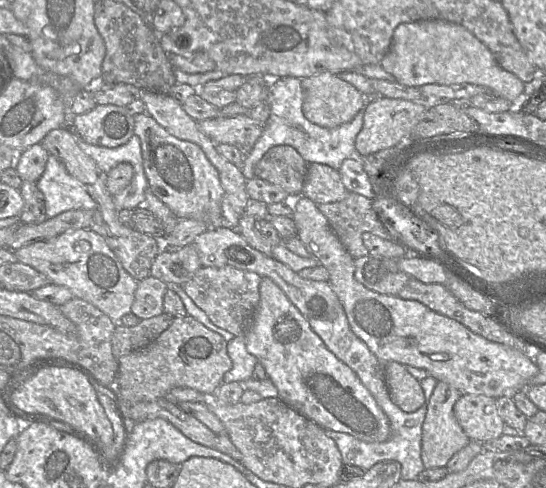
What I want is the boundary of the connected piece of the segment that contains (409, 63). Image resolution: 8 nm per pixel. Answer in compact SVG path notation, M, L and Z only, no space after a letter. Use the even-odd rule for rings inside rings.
M426 19L399 24L389 50L379 63L396 82L420 88L427 84L482 85L511 102L523 99L525 83L497 63L490 50L462 25L441 19Z

